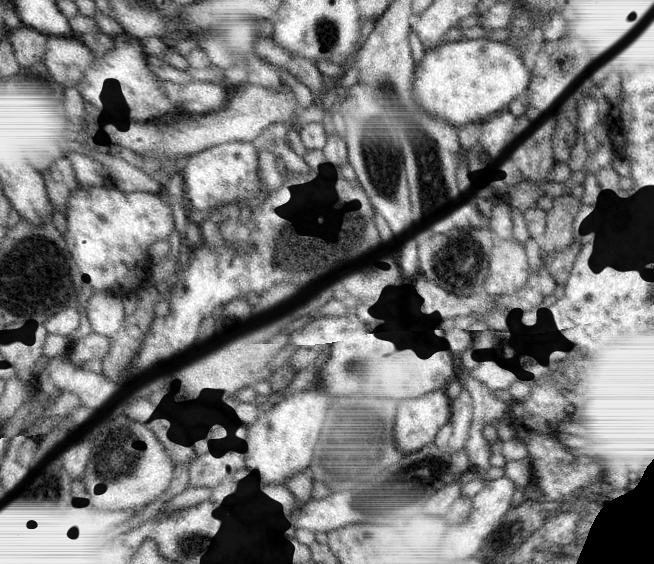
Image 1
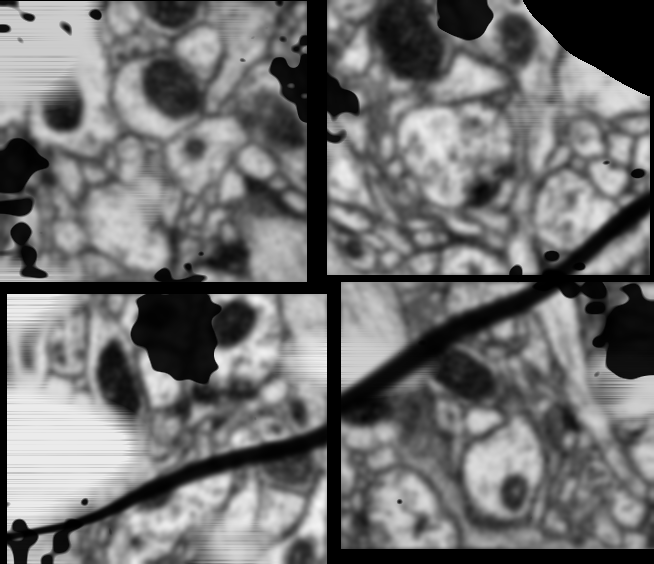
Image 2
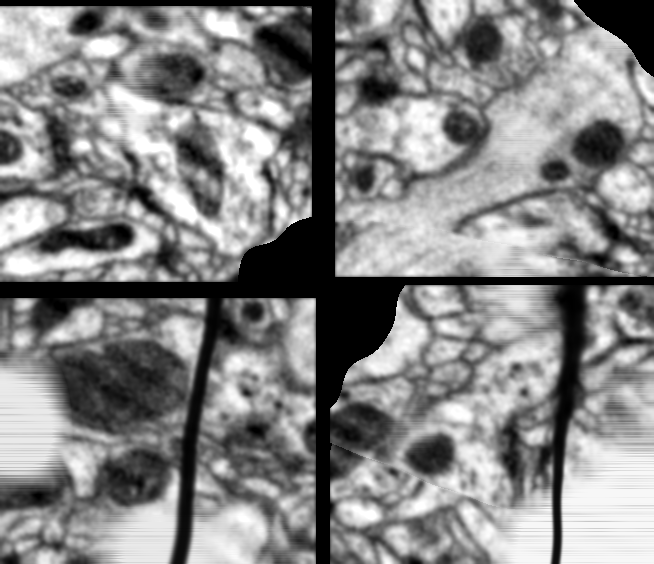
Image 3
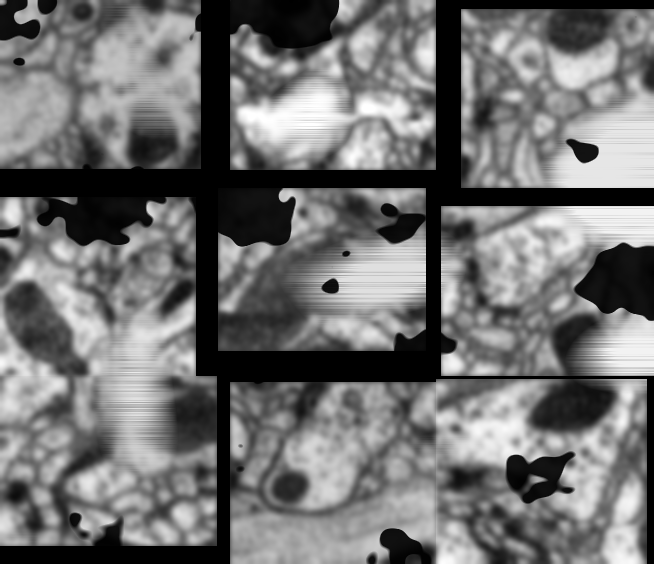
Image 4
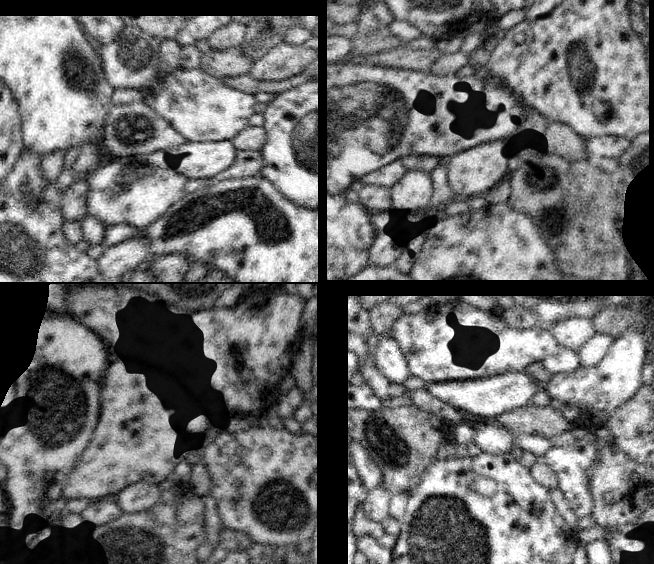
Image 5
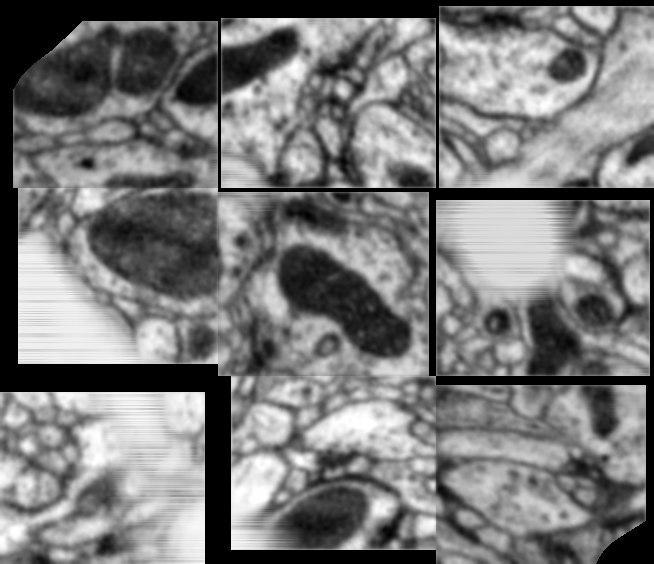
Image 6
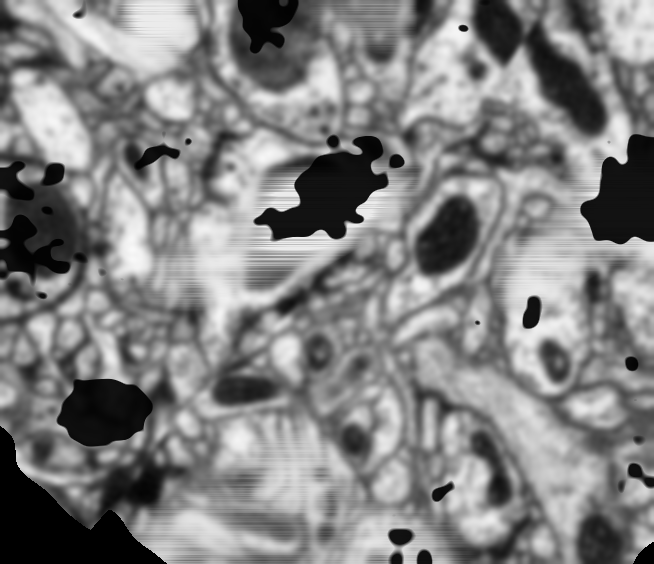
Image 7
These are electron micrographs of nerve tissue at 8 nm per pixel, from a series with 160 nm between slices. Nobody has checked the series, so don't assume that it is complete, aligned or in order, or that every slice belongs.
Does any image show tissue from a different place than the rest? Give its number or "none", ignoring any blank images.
5

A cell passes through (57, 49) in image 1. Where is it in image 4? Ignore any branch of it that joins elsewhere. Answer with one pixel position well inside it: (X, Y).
(424, 1)

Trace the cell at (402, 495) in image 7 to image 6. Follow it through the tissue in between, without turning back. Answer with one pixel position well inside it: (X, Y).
(640, 283)

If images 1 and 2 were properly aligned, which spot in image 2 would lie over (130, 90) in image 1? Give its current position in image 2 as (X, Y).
(565, 208)

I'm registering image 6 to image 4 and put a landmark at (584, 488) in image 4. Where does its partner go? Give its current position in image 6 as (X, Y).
(253, 141)

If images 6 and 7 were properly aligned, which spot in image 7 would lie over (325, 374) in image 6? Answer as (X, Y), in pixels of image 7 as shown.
(215, 216)

